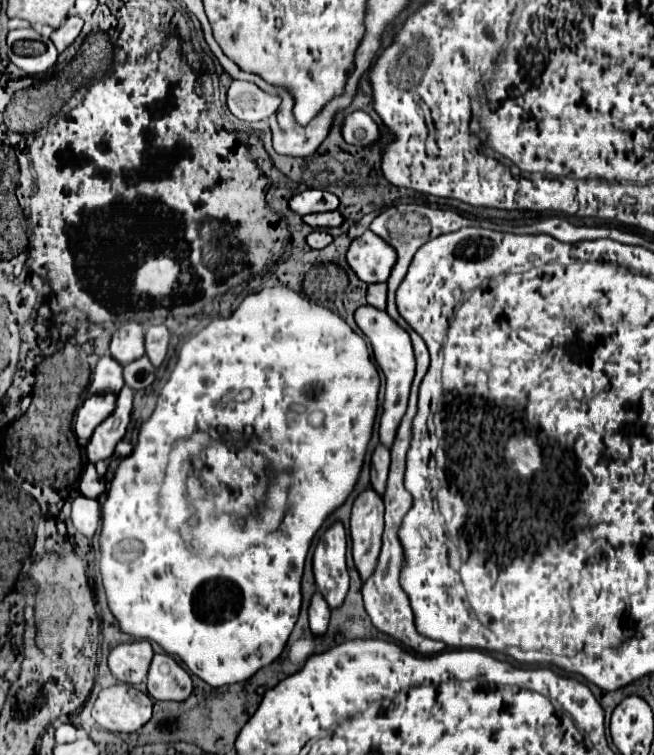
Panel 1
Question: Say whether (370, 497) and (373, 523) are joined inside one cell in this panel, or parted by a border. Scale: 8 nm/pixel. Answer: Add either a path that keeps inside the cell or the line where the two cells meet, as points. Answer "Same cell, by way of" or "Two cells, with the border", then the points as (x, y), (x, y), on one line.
Same cell, by way of (375, 513)

